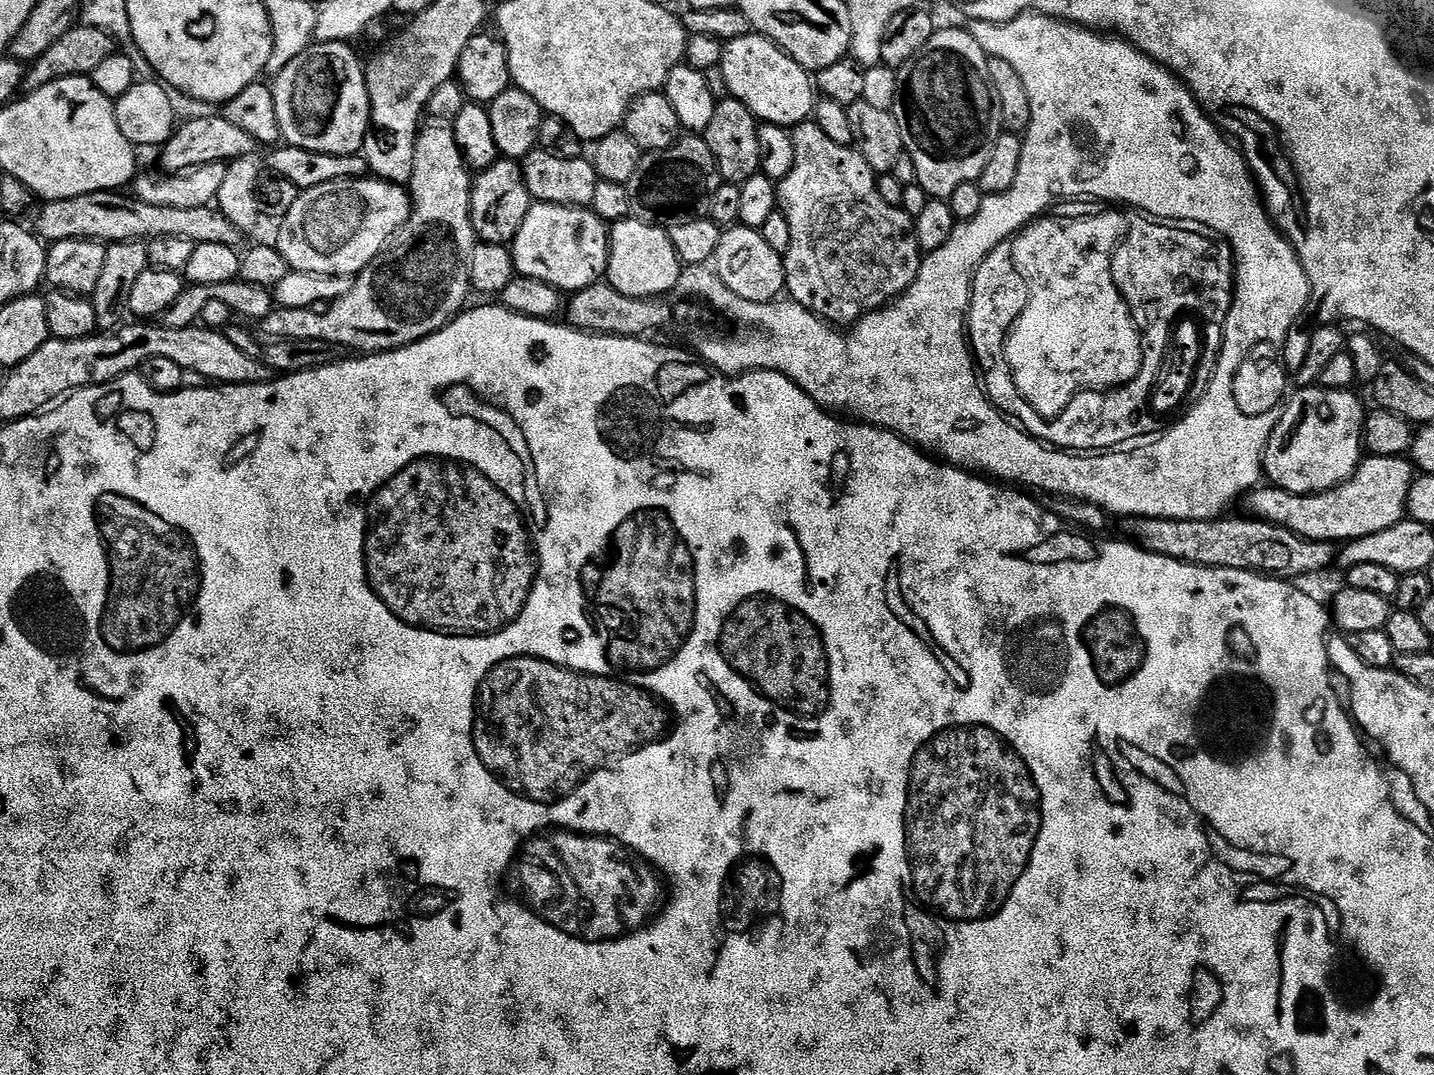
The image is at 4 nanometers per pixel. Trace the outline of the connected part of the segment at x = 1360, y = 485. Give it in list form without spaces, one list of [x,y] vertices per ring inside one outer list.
[[[1365,455],[1349,480],[1325,492],[1294,494],[1275,486],[1257,486],[1243,497],[1242,505],[1253,520],[1277,524],[1307,540],[1333,544],[1366,538],[1378,530],[1390,530],[1405,519],[1414,469],[1411,459],[1402,456]]]

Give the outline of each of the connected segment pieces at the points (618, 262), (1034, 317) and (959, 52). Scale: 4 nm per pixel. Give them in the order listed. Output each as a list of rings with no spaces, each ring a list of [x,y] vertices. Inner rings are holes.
[[[635,218],[620,220],[611,225],[610,258],[606,273],[607,283],[627,296],[664,298],[671,288],[680,283],[682,265],[667,231],[661,225],[647,224]]]
[[[1105,211],[1098,218],[1082,218],[1078,214],[1069,214],[1067,216],[1057,216],[1049,214],[1044,217],[1042,222],[1029,224],[1026,230],[1022,230],[1022,251],[1014,258],[1018,271],[1024,275],[1024,279],[1030,282],[1030,290],[1027,292],[1028,300],[1024,304],[1024,309],[1020,312],[1018,322],[1012,324],[1012,328],[1004,341],[1004,357],[1006,362],[1010,362],[1010,370],[1014,374],[1014,382],[1018,390],[1042,414],[1042,418],[1054,418],[1066,410],[1070,398],[1074,398],[1080,392],[1103,392],[1114,387],[1120,387],[1128,384],[1141,372],[1141,366],[1144,365],[1144,347],[1141,344],[1140,331],[1133,322],[1132,312],[1129,310],[1128,303],[1125,302],[1124,296],[1117,288],[1114,282],[1112,272],[1112,253],[1117,245],[1127,237],[1131,228],[1129,219],[1123,220],[1118,213]]]
[[[940,26],[930,42],[926,42],[926,46],[922,46],[922,50],[897,71],[898,94],[891,111],[896,116],[898,130],[902,130],[904,150],[914,158],[914,170],[918,170],[916,183],[926,190],[929,198],[947,200],[958,186],[979,181],[982,169],[986,167],[986,158],[990,158],[992,141],[1002,131],[1000,106],[990,82],[988,57],[967,27]]]

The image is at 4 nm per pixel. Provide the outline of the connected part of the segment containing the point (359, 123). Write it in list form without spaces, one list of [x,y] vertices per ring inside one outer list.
[[[335,40],[329,44],[313,43],[305,52],[298,54],[290,66],[275,73],[276,84],[271,85],[274,94],[274,110],[278,110],[280,135],[293,148],[314,150],[318,154],[338,154],[355,156],[363,149],[372,124],[370,94],[364,77],[365,61],[360,61],[358,53],[348,42]]]

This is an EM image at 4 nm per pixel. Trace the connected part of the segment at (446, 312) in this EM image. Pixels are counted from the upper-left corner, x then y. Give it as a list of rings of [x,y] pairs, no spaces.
[[[432,122],[421,127],[416,136],[416,145],[414,146],[414,174],[410,181],[410,195],[412,197],[412,213],[407,222],[401,226],[400,231],[396,233],[395,242],[389,243],[388,247],[376,255],[373,260],[367,264],[364,269],[353,279],[350,294],[342,294],[342,298],[331,301],[330,310],[326,314],[318,314],[310,308],[281,308],[273,307],[272,312],[262,322],[263,335],[270,336],[274,340],[313,340],[314,342],[334,342],[340,344],[346,350],[357,348],[360,354],[375,354],[378,352],[393,352],[396,348],[405,348],[408,344],[418,342],[430,334],[434,334],[438,329],[443,328],[449,320],[453,319],[465,307],[464,299],[470,296],[470,285],[468,283],[468,256],[476,247],[478,241],[476,231],[472,225],[472,182],[468,163],[462,158],[458,150],[458,142],[454,138],[451,127],[444,122]]]

